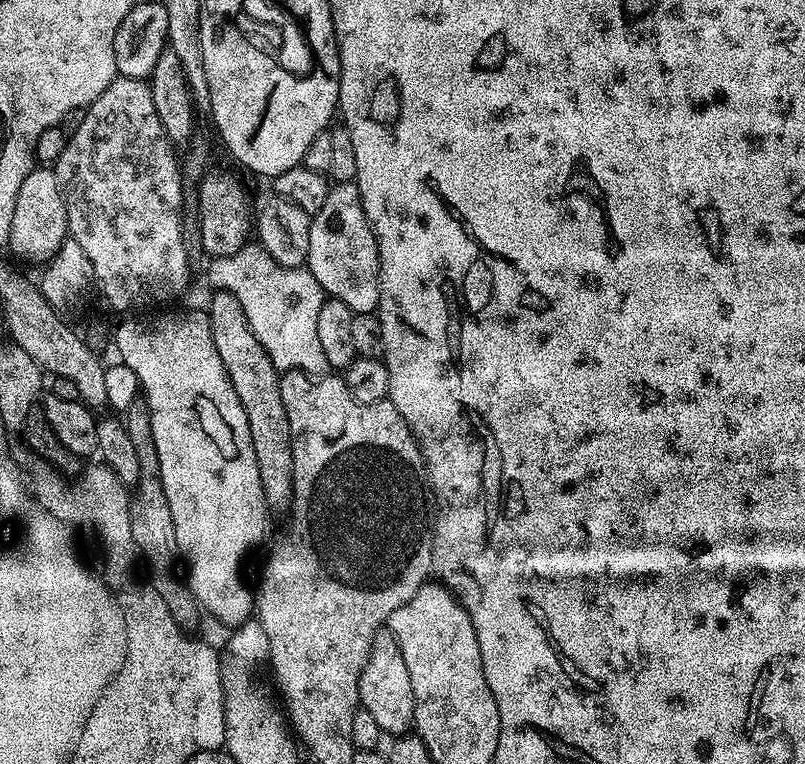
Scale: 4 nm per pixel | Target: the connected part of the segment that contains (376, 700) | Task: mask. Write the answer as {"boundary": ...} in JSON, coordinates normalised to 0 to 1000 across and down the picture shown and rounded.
{"boundary":[[[473,825],[467,829],[457,865],[450,877],[450,887],[445,893],[445,903],[447,925],[458,932],[465,945],[470,945],[478,965],[498,966],[513,957],[517,945],[514,902],[509,898],[509,882],[504,877],[504,865],[499,863],[499,851],[494,851],[494,843],[486,827]]]}

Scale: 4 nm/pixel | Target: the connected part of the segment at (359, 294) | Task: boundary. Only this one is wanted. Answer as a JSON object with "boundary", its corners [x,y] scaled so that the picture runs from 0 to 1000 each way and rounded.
{"boundary":[[[440,238],[414,240],[405,266],[386,284],[383,356],[390,359],[404,389],[435,401],[437,410],[466,410],[472,401],[472,339],[462,297],[450,275],[450,259]]]}

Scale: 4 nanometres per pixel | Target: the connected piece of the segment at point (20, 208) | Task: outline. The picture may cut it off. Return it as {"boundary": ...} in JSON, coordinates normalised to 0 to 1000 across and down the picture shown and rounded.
{"boundary":[[[45,217],[32,228],[32,238],[27,238],[27,249],[22,249],[22,259],[17,264],[17,291],[12,291],[12,306],[10,319],[12,325],[27,335],[37,335],[58,343],[63,340],[75,318],[84,309],[84,287],[82,285],[82,270],[80,257],[75,251],[75,240],[68,224],[60,217]]]}

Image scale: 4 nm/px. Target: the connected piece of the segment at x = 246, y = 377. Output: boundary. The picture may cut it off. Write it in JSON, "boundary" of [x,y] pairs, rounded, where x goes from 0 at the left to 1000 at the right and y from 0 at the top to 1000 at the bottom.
{"boundary":[[[268,380],[262,384],[256,407],[261,421],[261,442],[271,457],[271,469],[291,500],[291,516],[306,537],[306,552],[311,552],[311,579],[316,579],[316,599],[320,599],[320,626],[325,626],[328,657],[334,666],[343,668],[359,658],[363,649],[363,580],[358,573],[355,534],[350,531],[348,509],[349,488],[335,474],[335,466],[320,448],[301,395],[288,382]]]}

